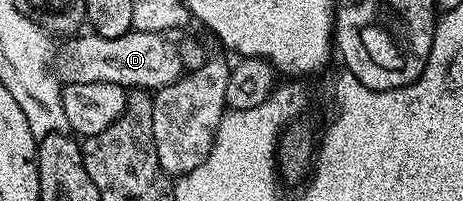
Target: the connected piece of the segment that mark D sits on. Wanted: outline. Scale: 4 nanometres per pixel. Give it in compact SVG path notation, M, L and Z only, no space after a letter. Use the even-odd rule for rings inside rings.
M127 31L122 37L102 37L95 33L77 34L69 38L64 48L54 55L54 70L61 82L93 83L106 81L125 89L139 89L149 93L161 91L166 85L177 83L186 72L201 67L206 52L188 39L179 47L171 34L163 31Z

